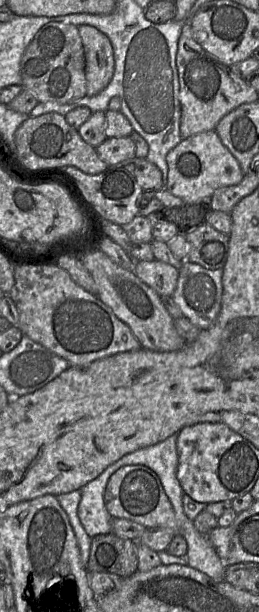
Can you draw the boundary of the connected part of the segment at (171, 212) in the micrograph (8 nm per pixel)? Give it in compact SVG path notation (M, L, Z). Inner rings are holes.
M209 200L207 202L199 203L183 203L176 207L164 207L152 212L147 218L152 222L152 227L156 222L168 221L175 224L178 228L178 234L186 235L199 225L206 222L206 217L209 211L211 211Z

